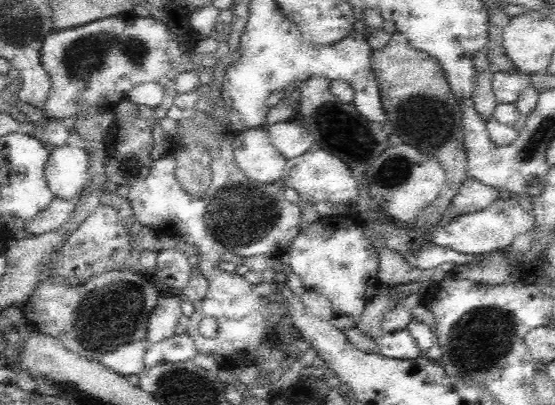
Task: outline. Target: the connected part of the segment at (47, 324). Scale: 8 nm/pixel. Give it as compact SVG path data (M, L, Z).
M116 270L113 272L98 274L96 277L89 279L80 285L67 286L63 285L57 277L51 277L45 275L42 277L40 283L36 286L35 290L30 294L29 298L21 306L22 313L24 314L24 320L28 322L34 328L34 330L40 333L46 334L50 337L58 338L61 344L67 348L67 350L73 351L74 353L80 354L85 358L93 359L94 361L100 362L105 368L114 370L117 374L124 376L130 376L130 374L138 375L141 370L144 369L144 354L147 352L149 342L147 342L147 318L149 314L153 312L153 308L157 306L159 298L159 290L153 286L151 280L147 280L143 274L135 274L133 270Z

